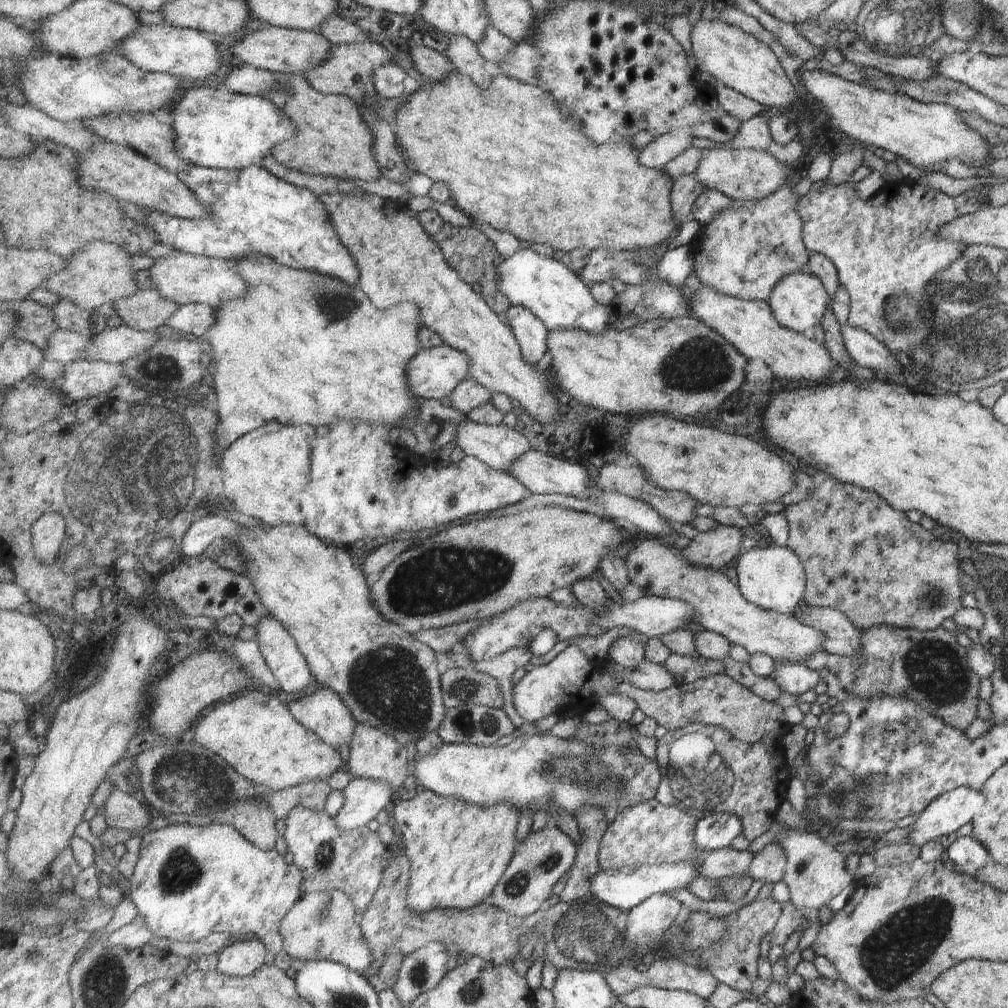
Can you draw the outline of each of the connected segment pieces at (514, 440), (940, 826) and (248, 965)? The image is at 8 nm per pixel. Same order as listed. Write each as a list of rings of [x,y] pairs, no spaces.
[[[469,418],[459,426],[455,443],[467,455],[479,457],[501,472],[509,472],[515,460],[531,450],[529,440],[514,428],[481,424]]]
[[[957,787],[947,791],[941,796],[934,798],[922,811],[915,822],[910,824],[909,834],[907,838],[901,840],[903,843],[909,843],[914,847],[920,848],[926,842],[933,840],[935,836],[947,836],[951,832],[955,832],[957,828],[971,822],[973,816],[977,816],[985,806],[985,798],[981,794],[981,790],[973,790],[973,788]]]
[[[258,938],[231,944],[219,951],[218,972],[231,977],[245,977],[255,974],[265,966],[268,949]]]

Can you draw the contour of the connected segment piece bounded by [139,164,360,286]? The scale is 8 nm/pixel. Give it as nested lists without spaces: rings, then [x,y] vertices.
[[[257,164],[241,170],[212,169],[191,165],[176,175],[196,194],[200,204],[215,216],[210,219],[186,219],[147,207],[139,207],[146,217],[144,225],[159,244],[168,244],[177,252],[205,255],[230,262],[251,253],[261,253],[277,259],[277,262],[285,266],[321,271],[323,274],[333,275],[358,286],[359,265],[339,238],[325,205],[313,191],[285,182]]]

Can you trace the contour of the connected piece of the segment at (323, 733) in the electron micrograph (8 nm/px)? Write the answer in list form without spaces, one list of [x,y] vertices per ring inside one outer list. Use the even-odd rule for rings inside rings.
[[[327,687],[308,696],[301,694],[296,699],[285,696],[285,704],[301,724],[309,727],[331,746],[349,746],[358,722],[337,691]]]

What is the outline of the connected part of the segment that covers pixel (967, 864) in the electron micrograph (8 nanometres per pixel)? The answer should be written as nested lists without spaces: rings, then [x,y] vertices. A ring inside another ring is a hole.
[[[971,836],[957,837],[946,852],[954,868],[970,877],[975,877],[985,865],[991,863],[986,848]]]

